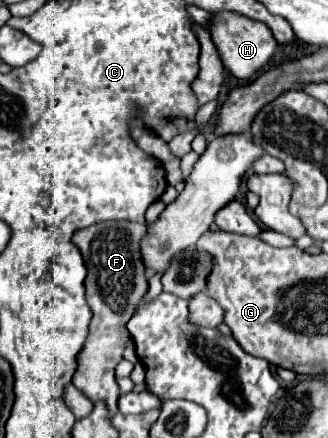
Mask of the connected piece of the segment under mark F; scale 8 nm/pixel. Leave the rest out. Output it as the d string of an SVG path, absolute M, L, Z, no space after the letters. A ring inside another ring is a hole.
M105 221L99 225L91 225L87 229L79 229L73 235L73 243L83 255L87 277L85 277L85 297L91 307L91 323L89 323L89 339L77 355L77 371L73 375L73 385L89 397L93 403L103 401L113 417L117 413L119 385L115 381L115 365L123 359L125 349L125 323L131 319L137 303L147 291L147 271L141 263L139 241L145 235L145 223L131 221Z

